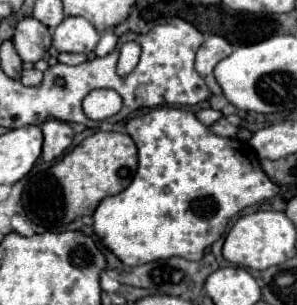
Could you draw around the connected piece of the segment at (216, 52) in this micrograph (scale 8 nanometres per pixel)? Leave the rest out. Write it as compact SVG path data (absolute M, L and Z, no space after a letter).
M209 35L209 37L203 41L203 45L199 47L199 51L197 51L195 69L197 69L197 73L205 79L207 87L211 89L213 95L223 95L219 83L217 83L215 77L213 77L213 69L215 69L215 65L217 65L221 59L229 57L231 51L233 51L233 49L231 49L229 41L223 39L223 37L219 37L219 35Z

